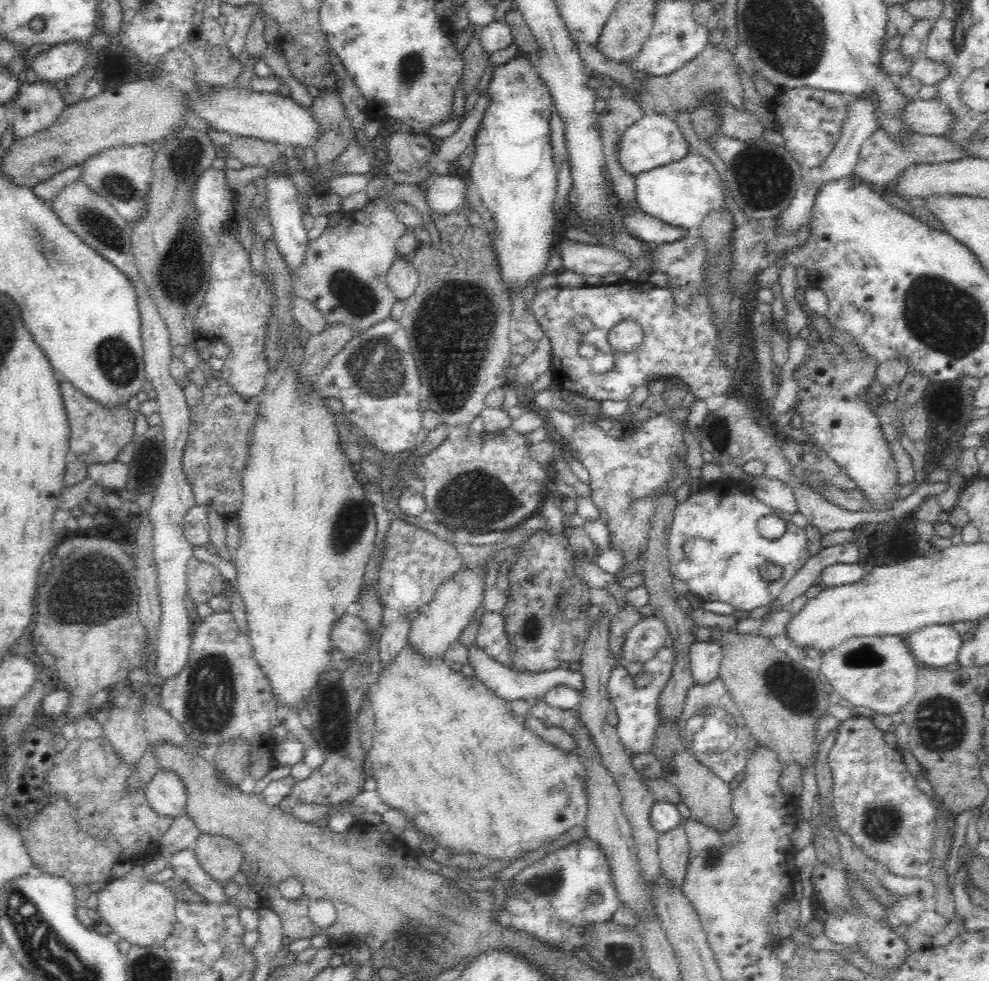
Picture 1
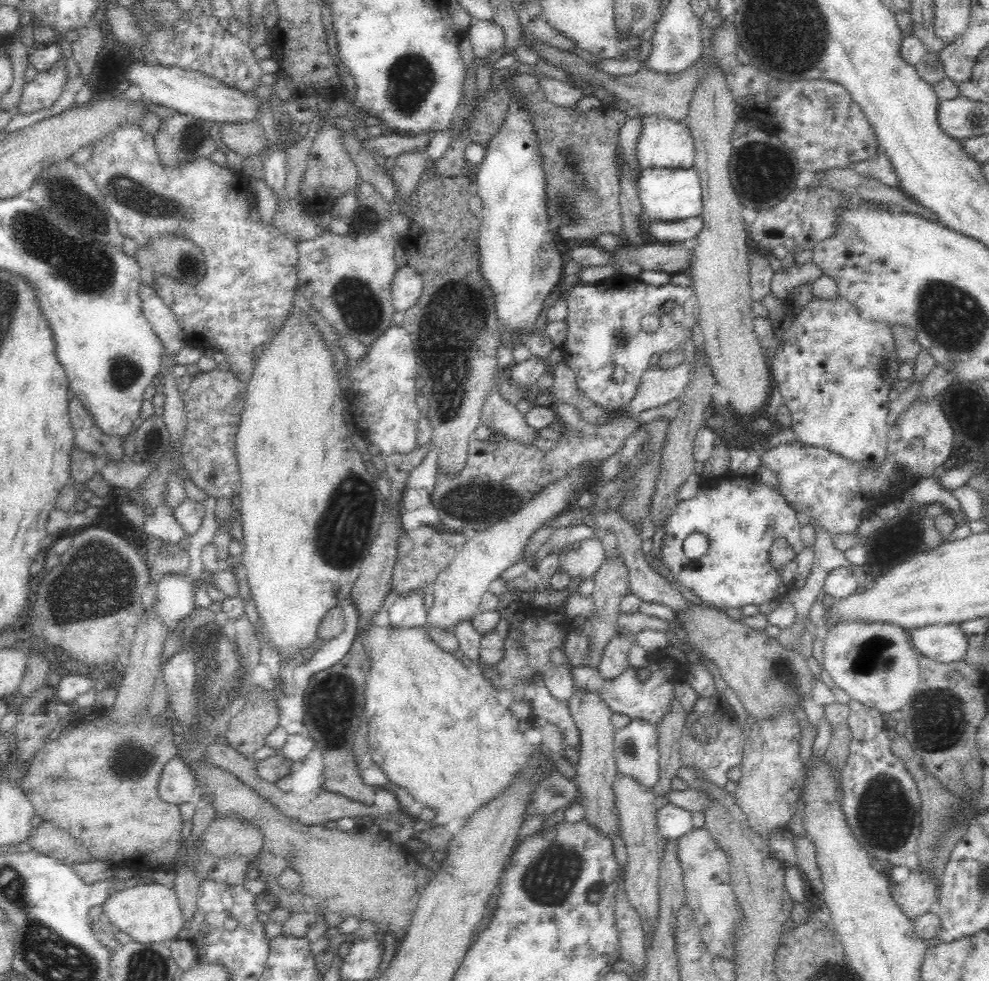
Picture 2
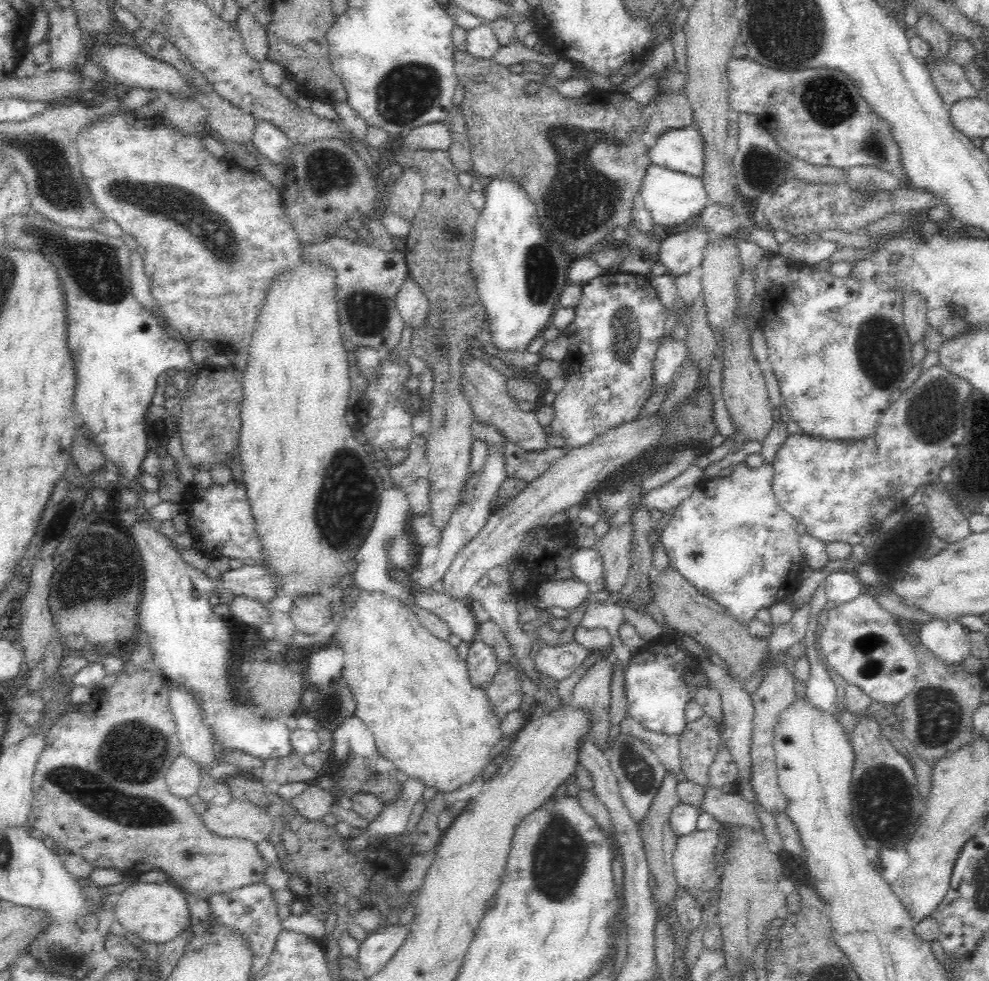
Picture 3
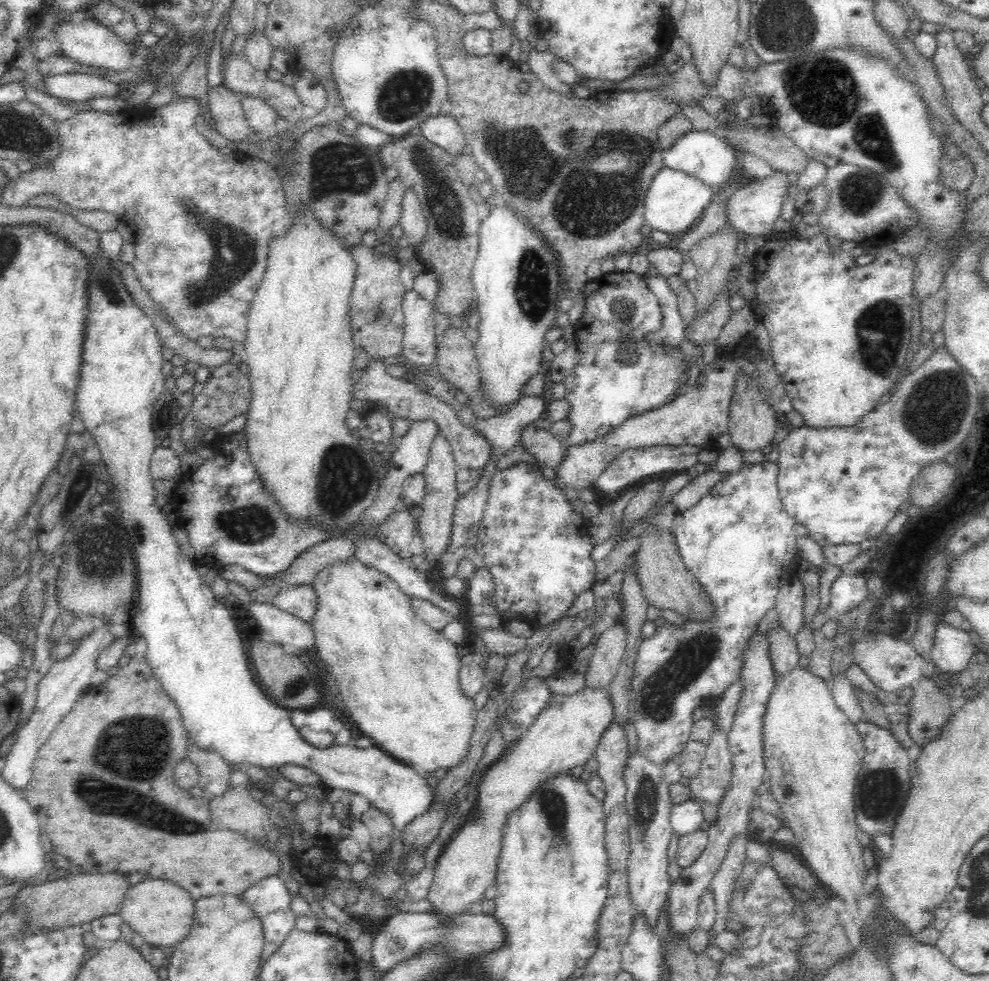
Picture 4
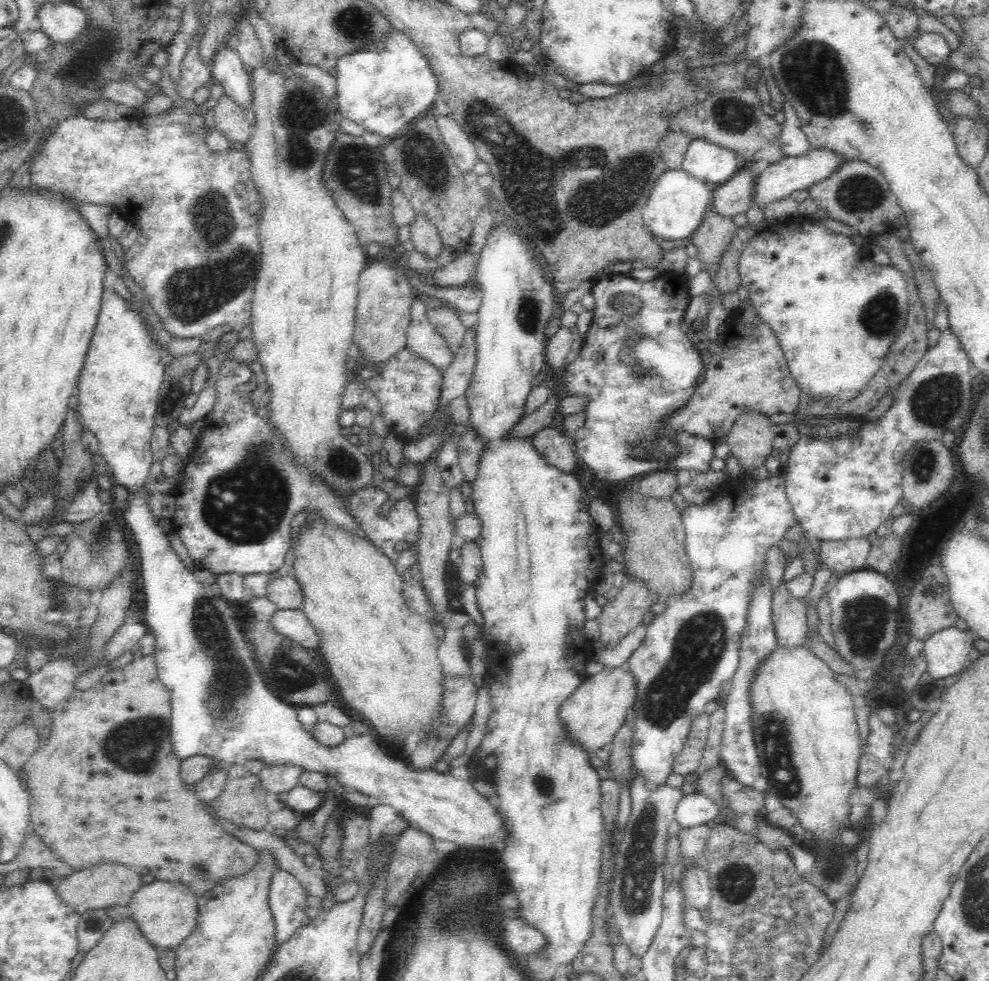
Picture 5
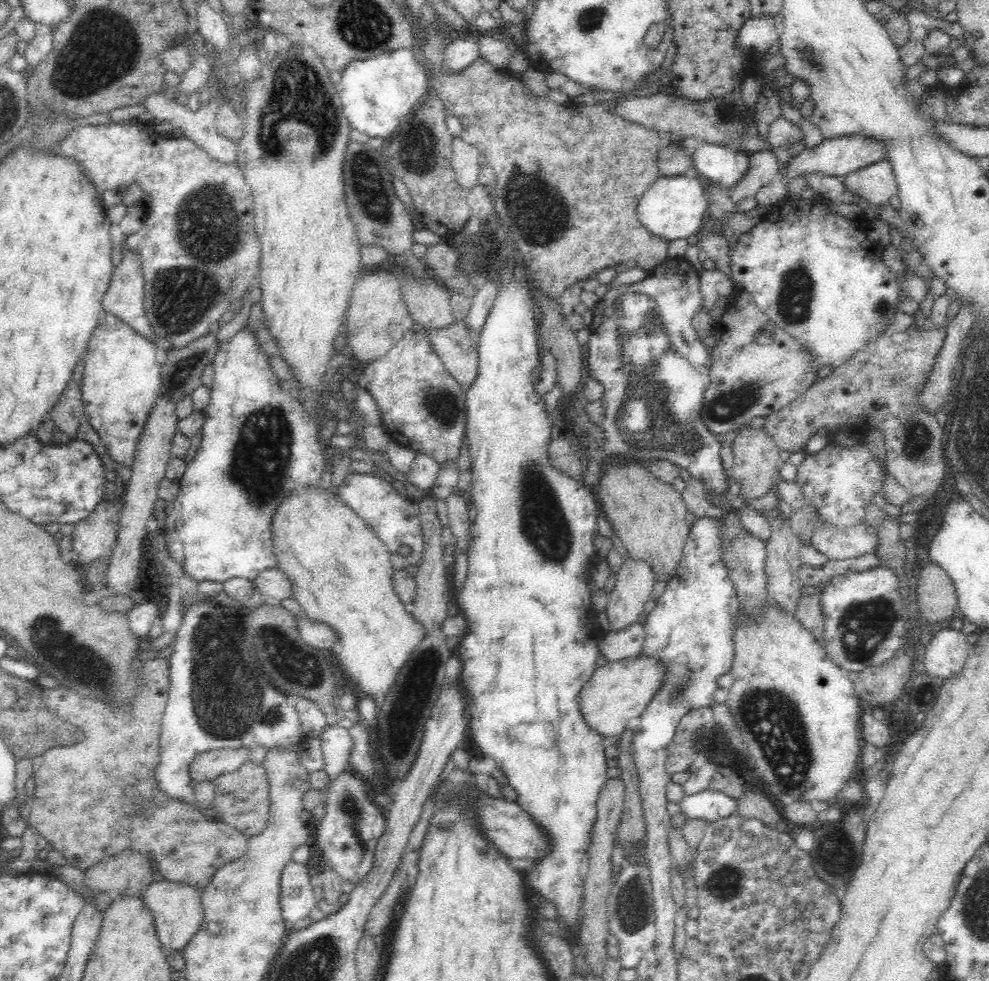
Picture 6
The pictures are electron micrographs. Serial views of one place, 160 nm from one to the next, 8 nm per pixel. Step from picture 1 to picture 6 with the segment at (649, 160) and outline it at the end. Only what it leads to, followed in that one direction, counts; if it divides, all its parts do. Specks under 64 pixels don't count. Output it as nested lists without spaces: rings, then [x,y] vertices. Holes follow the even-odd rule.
[[[702,142],[691,155],[691,163],[693,164],[692,174],[728,189],[744,176],[744,172],[749,166],[749,156],[745,151],[737,150],[734,152],[733,147]]]

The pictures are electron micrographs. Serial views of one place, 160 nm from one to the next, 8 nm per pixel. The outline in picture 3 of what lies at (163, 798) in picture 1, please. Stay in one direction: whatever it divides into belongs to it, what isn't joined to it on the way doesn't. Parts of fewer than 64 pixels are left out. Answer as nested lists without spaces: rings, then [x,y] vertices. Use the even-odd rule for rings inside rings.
[[[181,753],[169,766],[165,781],[170,794],[174,797],[187,799],[198,792],[200,771],[191,758]]]

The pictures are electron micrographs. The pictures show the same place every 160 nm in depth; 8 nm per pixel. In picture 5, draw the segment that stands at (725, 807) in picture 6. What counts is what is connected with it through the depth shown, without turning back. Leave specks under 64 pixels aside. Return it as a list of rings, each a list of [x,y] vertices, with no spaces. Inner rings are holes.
[[[696,792],[684,795],[675,808],[675,819],[681,829],[705,825],[718,816],[718,805]]]

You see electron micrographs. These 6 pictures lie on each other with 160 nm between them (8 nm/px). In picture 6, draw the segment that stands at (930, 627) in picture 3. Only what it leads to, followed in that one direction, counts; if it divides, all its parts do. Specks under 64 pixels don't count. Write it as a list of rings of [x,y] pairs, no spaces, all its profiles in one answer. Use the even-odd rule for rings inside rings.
[[[941,629],[921,652],[926,674],[949,678],[964,668],[970,650],[966,632]]]

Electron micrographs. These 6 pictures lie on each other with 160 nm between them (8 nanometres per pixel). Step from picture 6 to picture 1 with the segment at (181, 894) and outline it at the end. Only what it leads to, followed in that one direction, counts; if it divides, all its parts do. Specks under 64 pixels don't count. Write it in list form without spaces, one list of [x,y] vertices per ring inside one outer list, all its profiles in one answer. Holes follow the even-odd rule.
[[[133,865],[126,876],[112,878],[98,892],[96,910],[110,927],[112,937],[124,939],[139,947],[162,945],[176,922],[176,899],[167,883],[158,883],[152,875],[146,875],[142,866]]]

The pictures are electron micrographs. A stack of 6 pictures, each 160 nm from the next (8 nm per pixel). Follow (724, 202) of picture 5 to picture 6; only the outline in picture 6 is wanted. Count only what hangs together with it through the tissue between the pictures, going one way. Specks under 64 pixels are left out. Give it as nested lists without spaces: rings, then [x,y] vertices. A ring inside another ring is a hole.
[[[754,151],[749,152],[748,156],[749,166],[744,176],[727,189],[734,204],[747,198],[754,198],[760,188],[774,182],[779,173],[779,163],[772,152]]]

